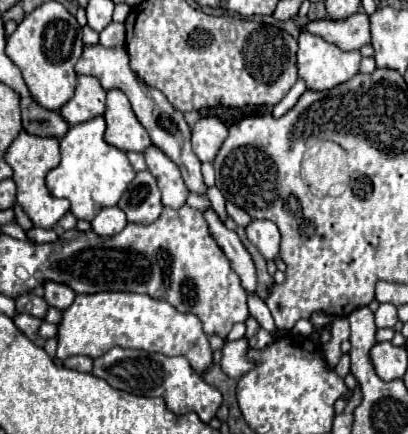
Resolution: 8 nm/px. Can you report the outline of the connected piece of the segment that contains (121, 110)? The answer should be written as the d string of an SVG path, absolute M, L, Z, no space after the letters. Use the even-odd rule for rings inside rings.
M117 88L107 92L107 110L105 110L105 142L123 150L123 152L143 152L151 140L137 116L133 116L133 108L129 108L129 100Z

